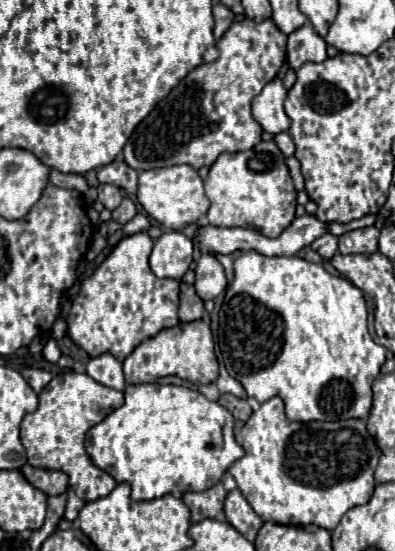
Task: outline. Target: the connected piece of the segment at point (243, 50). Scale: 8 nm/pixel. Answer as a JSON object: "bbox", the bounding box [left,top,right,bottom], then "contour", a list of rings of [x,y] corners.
{"bbox":[123,17,287,171],"contour":[[[247,17],[235,21],[221,41],[217,43],[219,59],[213,63],[203,63],[195,67],[181,83],[163,99],[159,105],[141,121],[141,125],[129,137],[123,155],[129,167],[137,171],[155,169],[155,167],[169,167],[187,163],[195,169],[207,165],[211,167],[221,153],[239,153],[253,149],[261,141],[261,125],[251,115],[251,101],[263,91],[263,87],[275,79],[281,65],[287,59],[287,35],[279,31],[273,19],[255,23]]]}

